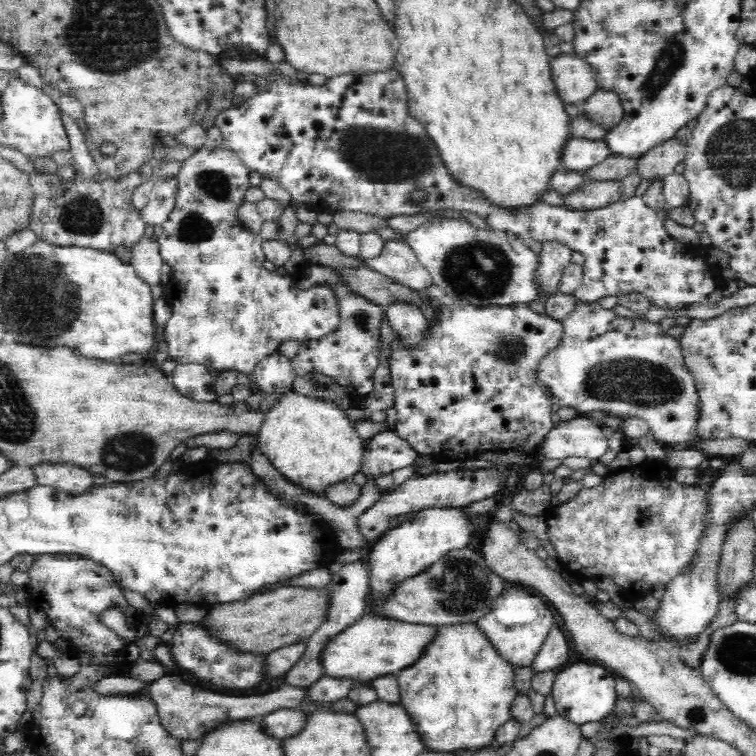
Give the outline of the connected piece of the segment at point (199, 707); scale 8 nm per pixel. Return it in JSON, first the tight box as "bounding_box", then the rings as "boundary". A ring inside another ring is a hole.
{"bounding_box":[143,674,310,740],"boundary":[[[166,674],[160,680],[147,683],[143,692],[153,694],[162,726],[174,738],[179,740],[203,740],[206,735],[219,728],[244,721],[257,721],[265,714],[274,712],[274,710],[298,708],[306,697],[309,698],[309,688],[310,686],[298,687],[284,683],[278,689],[269,693],[263,692],[260,696],[214,694],[214,692],[198,690],[198,688],[186,684],[182,675]]]}

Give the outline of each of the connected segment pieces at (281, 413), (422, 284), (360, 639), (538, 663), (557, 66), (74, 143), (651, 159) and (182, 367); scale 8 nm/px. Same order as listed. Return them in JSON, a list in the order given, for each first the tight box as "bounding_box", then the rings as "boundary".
[{"bounding_box":[257,391,364,494],"boundary":[[[291,391],[270,406],[270,410],[262,413],[262,424],[258,426],[257,441],[259,451],[286,477],[298,486],[323,494],[326,484],[338,480],[351,479],[358,472],[358,464],[362,456],[364,440],[354,428],[354,423],[336,404],[336,400],[328,398],[314,398],[306,394]]]},{"bounding_box":[365,240,433,292],"boundary":[[[404,240],[384,241],[378,256],[365,259],[365,262],[372,270],[412,291],[422,292],[433,284],[430,273]]]},{"bounding_box":[324,611,442,680],"boundary":[[[367,611],[338,638],[331,640],[324,649],[324,674],[334,678],[374,680],[386,675],[396,675],[416,664],[425,656],[434,642],[441,637],[442,628],[425,623],[396,622],[376,618]]]},{"bounding_box":[531,624,570,672],"boundary":[[[555,624],[550,628],[549,634],[531,667],[538,672],[544,672],[544,670],[557,671],[567,665],[568,658],[570,658],[570,648],[566,636],[558,624]]]},{"bounding_box":[549,53,597,106],"boundary":[[[561,53],[549,62],[558,95],[567,104],[579,106],[597,90],[592,67],[574,53]]]},{"bounding_box":[58,108,99,176],"boundary":[[[61,108],[58,109],[60,109],[62,123],[64,124],[66,135],[68,135],[68,150],[72,154],[77,171],[85,174],[86,176],[88,176],[88,174],[98,172],[99,168],[96,166],[96,163],[94,163],[94,160],[90,155],[88,143],[86,143],[86,137],[80,130],[78,124],[74,123],[71,118],[68,118],[68,116],[61,111]]]},{"bounding_box":[637,136,687,180],"boundary":[[[672,136],[660,143],[640,157],[637,172],[642,178],[662,180],[666,175],[674,173],[674,167],[686,158],[687,138],[683,140]]]},{"bounding_box":[170,362,214,402],"boundary":[[[198,362],[177,364],[170,375],[173,385],[188,398],[198,402],[212,402],[214,384],[208,367]]]}]

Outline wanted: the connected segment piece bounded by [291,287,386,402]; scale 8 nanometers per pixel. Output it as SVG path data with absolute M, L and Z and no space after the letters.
M340 287L340 336L336 332L327 334L314 341L300 344L297 354L291 358L296 375L323 373L331 376L350 394L353 402L372 392L373 378L378 366L378 340L380 338L380 322L384 309L368 302L362 297L351 294Z

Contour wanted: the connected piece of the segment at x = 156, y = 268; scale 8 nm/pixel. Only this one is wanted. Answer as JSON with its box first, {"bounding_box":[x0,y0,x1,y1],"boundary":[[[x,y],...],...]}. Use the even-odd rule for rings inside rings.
{"bounding_box":[130,235,162,286],"boundary":[[[142,235],[130,246],[130,264],[137,270],[138,276],[150,286],[161,284],[160,274],[162,258],[157,236]]]}

